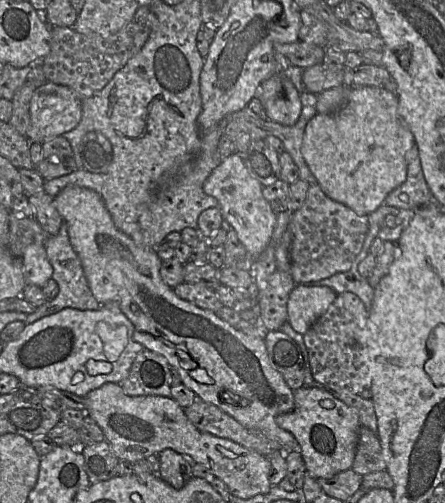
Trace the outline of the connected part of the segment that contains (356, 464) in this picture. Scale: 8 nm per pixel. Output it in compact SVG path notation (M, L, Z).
M361 426L359 431L356 454L351 469L362 476L386 470L380 440L365 426Z

